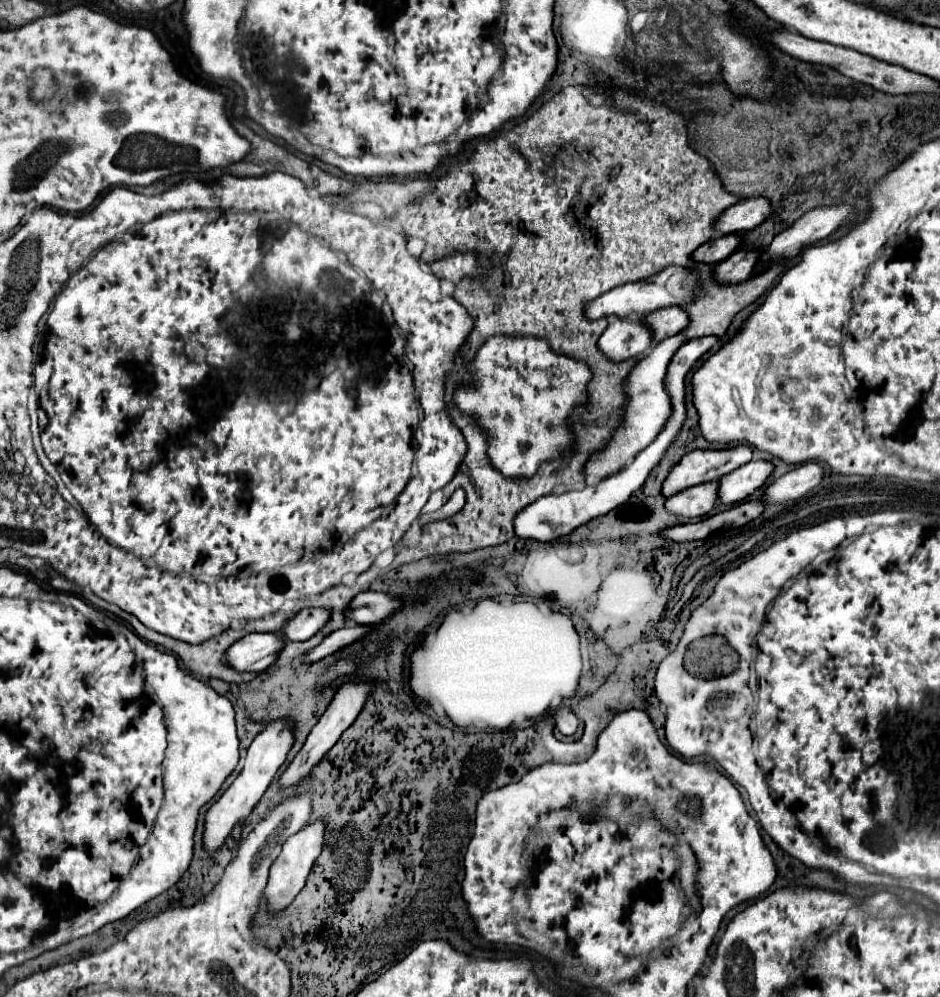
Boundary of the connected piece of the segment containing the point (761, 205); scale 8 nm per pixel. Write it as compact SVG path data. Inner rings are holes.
M749 197L731 205L719 219L717 219L717 235L727 233L741 233L755 229L767 217L773 215L773 207L765 197Z

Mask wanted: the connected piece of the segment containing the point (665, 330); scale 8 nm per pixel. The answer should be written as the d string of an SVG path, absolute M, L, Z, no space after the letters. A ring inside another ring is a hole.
M669 307L649 315L649 325L653 325L653 335L657 343L681 333L683 329L689 327L689 323L691 323L691 317L683 307Z

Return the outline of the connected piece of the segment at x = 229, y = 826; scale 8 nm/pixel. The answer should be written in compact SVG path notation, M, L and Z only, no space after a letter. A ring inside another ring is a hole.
M277 721L271 723L265 731L261 731L251 747L247 749L247 757L245 757L245 767L239 773L239 777L233 781L233 785L219 797L219 801L215 801L211 805L211 809L205 813L205 827L203 827L203 849L207 855L217 853L223 843L227 841L227 837L231 835L233 827L241 821L247 819L249 813L253 811L253 807L259 803L261 795L265 793L265 789L269 787L271 779L275 777L277 769L285 763L287 759L287 751L293 745L293 735L291 735L291 725Z

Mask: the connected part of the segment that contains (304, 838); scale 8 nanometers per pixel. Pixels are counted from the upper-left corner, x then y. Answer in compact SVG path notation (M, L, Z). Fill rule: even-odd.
M315 821L309 827L303 827L299 833L291 835L285 841L279 857L271 865L269 881L267 881L267 887L265 887L265 893L263 893L269 913L279 913L285 907L289 907L291 901L297 897L297 893L303 889L305 879L307 879L307 875L309 875L309 871L313 867L313 861L319 857L319 853L323 849L323 833L325 833L325 823Z

